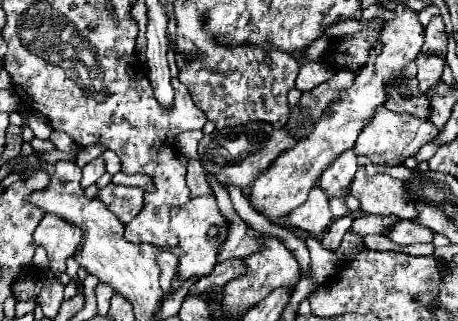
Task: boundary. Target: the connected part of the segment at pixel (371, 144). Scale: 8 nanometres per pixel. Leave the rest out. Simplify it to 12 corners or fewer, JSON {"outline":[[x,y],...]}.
{"outline":[[386,107],[362,127],[354,153],[402,165],[430,143],[430,121]]}

